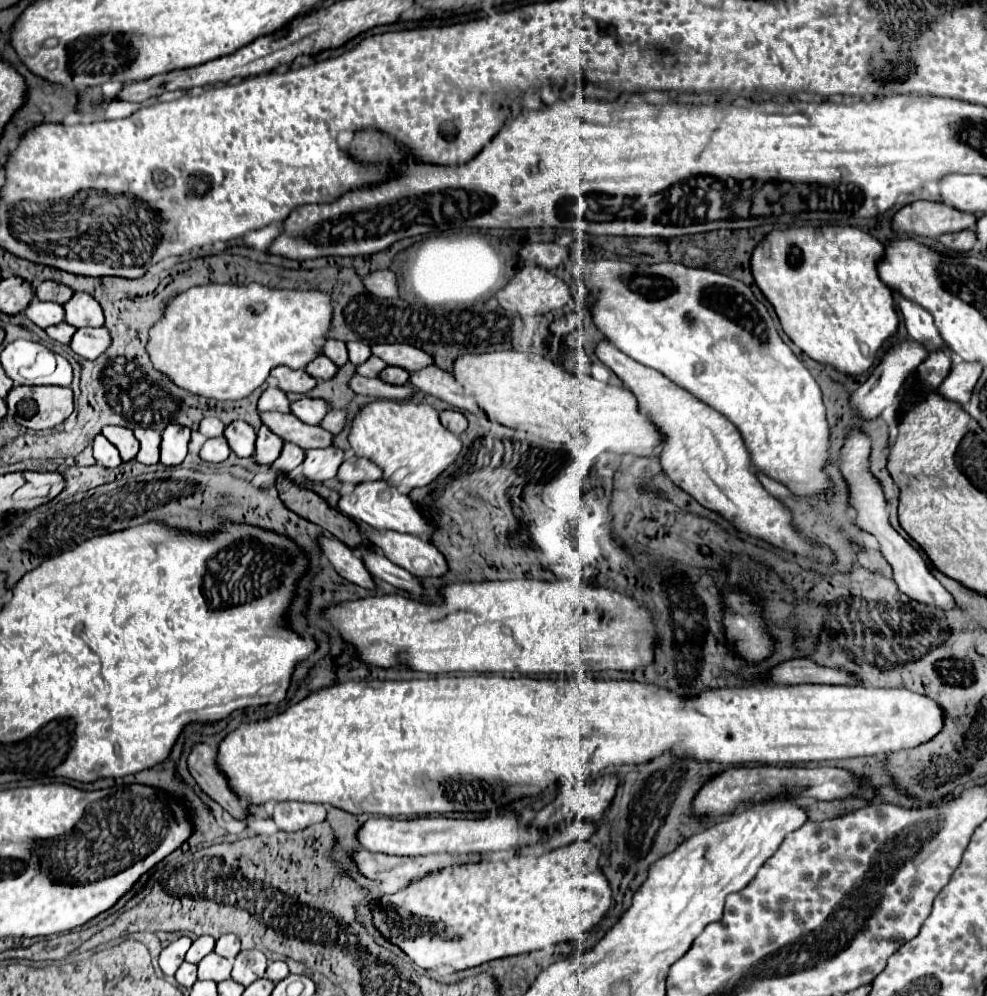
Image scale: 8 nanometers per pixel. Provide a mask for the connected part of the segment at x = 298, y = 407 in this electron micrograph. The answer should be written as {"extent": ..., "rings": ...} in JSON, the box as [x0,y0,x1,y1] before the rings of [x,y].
{"extent":[290,398,328,424],"rings":[[[300,398],[290,404],[290,414],[306,424],[318,424],[328,412],[328,402],[316,398]]]}

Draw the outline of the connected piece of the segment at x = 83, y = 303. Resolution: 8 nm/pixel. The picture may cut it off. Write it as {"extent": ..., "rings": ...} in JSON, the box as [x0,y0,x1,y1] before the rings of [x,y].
{"extent":[64,292,104,328],"rings":[[[76,292],[66,304],[64,304],[64,322],[82,328],[82,326],[102,326],[104,324],[104,314],[100,304],[84,292]]]}

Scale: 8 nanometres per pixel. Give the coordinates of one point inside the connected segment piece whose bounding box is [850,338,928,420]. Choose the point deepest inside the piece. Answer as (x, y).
(880, 391)

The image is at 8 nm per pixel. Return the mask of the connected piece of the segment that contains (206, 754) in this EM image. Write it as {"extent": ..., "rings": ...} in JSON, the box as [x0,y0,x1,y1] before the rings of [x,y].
{"extent":[188,744,248,820],"rings":[[[194,744],[188,756],[188,770],[204,794],[216,800],[234,818],[242,820],[248,816],[248,810],[240,804],[240,798],[228,788],[228,782],[218,770],[214,756],[216,752],[208,744]]]}

